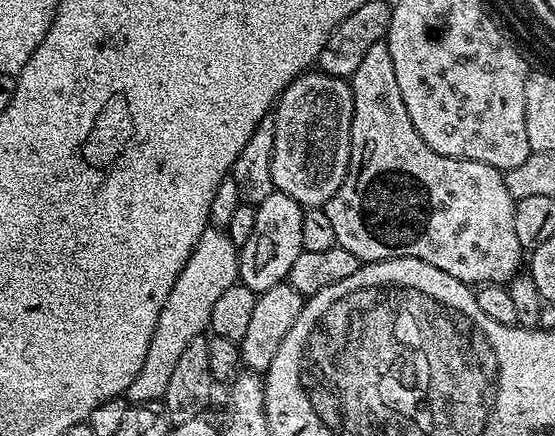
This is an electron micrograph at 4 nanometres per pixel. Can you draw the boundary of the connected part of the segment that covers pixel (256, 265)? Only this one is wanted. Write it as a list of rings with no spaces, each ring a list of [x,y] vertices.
[[[272,191],[266,201],[255,204],[256,216],[254,217],[254,229],[250,232],[250,241],[246,241],[244,247],[239,248],[239,282],[249,287],[254,292],[262,293],[274,285],[285,282],[290,273],[290,265],[298,261],[298,257],[304,251],[302,245],[302,217],[304,208],[294,197],[286,197],[286,193]]]

